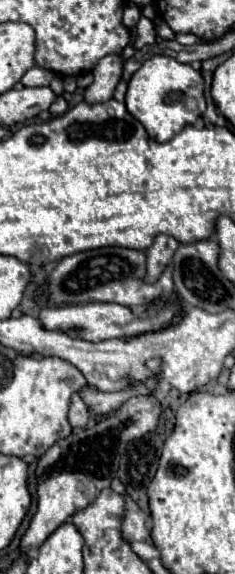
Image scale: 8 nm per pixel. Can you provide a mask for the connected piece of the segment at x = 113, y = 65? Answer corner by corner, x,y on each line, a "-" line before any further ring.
108,54
96,64
94,82
86,88
86,102
98,104
108,102
112,98
114,88
120,82
122,64
124,64
122,54

